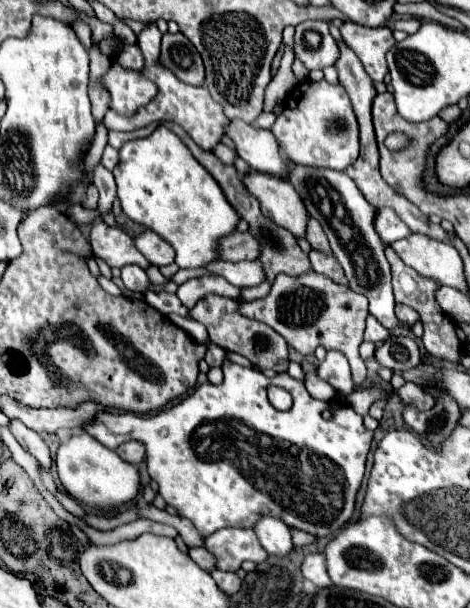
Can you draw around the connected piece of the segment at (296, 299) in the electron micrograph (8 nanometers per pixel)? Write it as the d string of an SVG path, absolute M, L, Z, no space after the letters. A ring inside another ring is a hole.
M307 272L299 278L291 278L287 274L279 274L271 286L271 292L263 300L241 302L239 312L247 318L267 322L275 332L279 332L297 352L309 356L317 346L325 346L327 350L339 350L347 356L353 372L355 386L361 386L367 378L365 362L359 356L359 344L363 342L365 318L367 318L367 298L349 290L347 286L339 286L329 278Z

